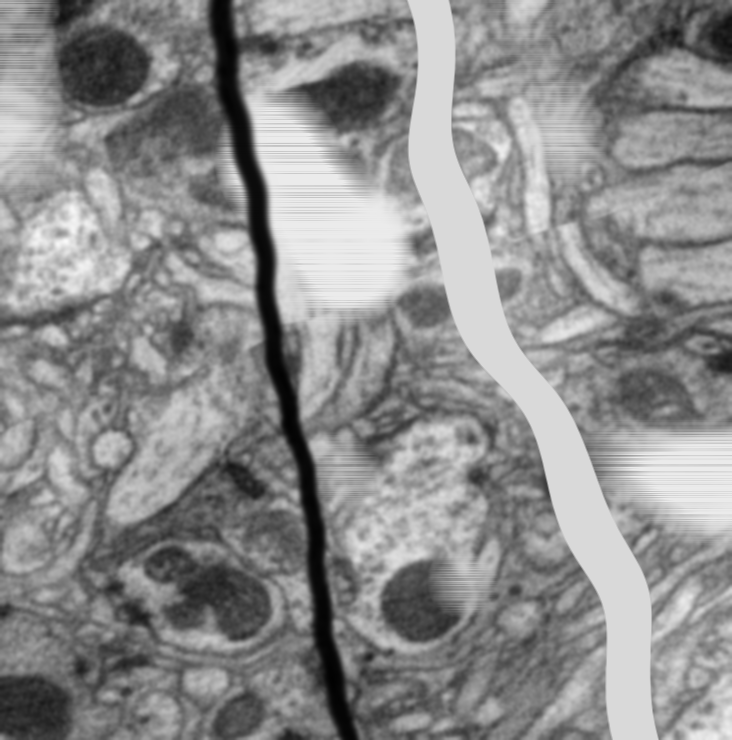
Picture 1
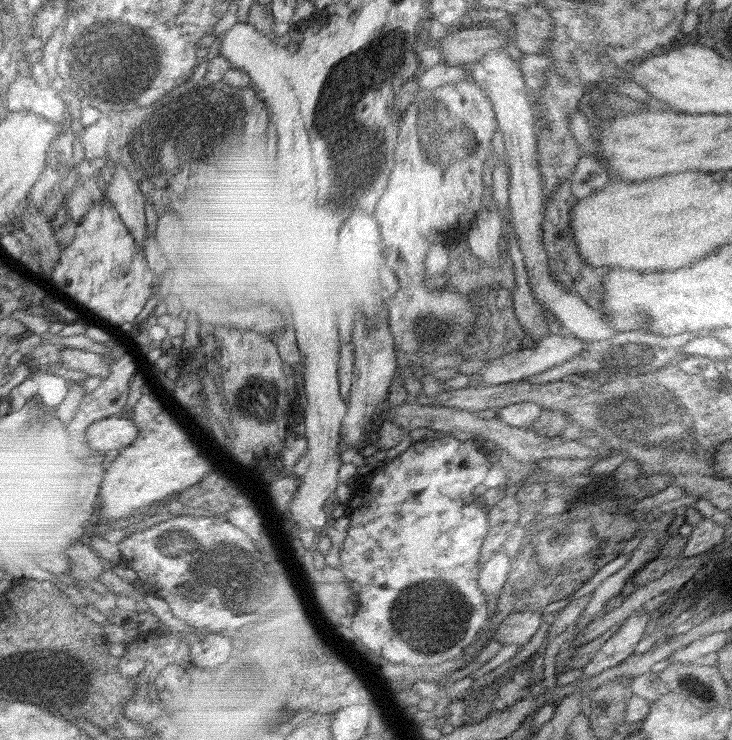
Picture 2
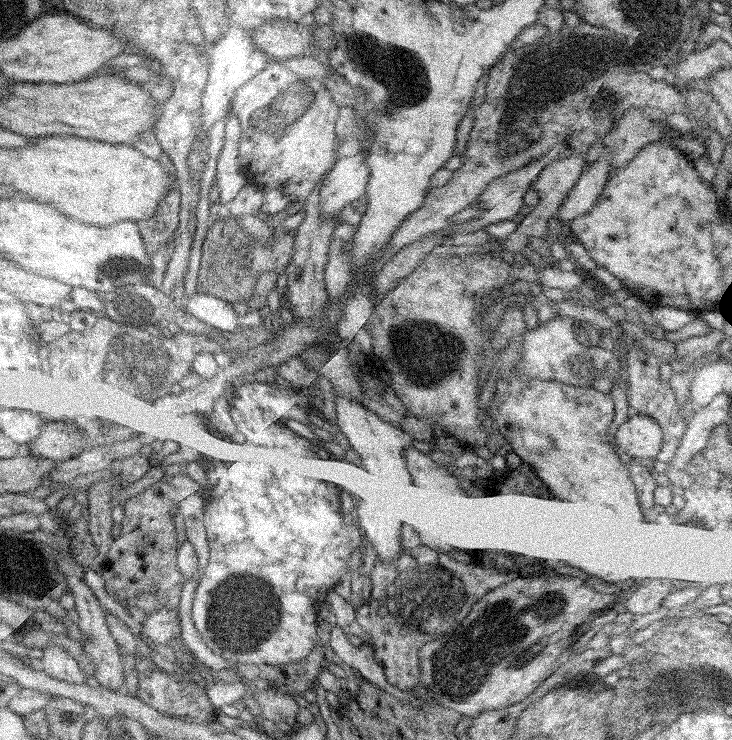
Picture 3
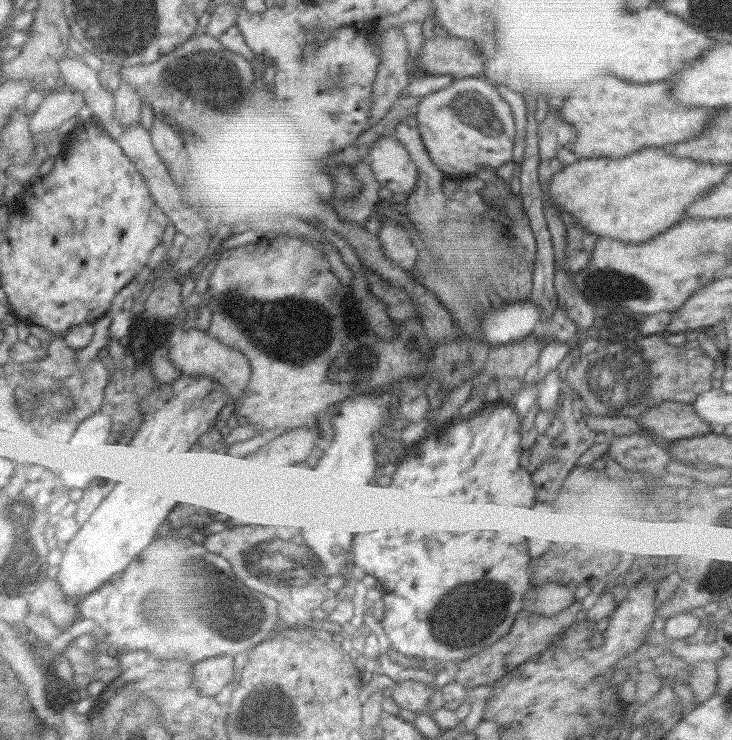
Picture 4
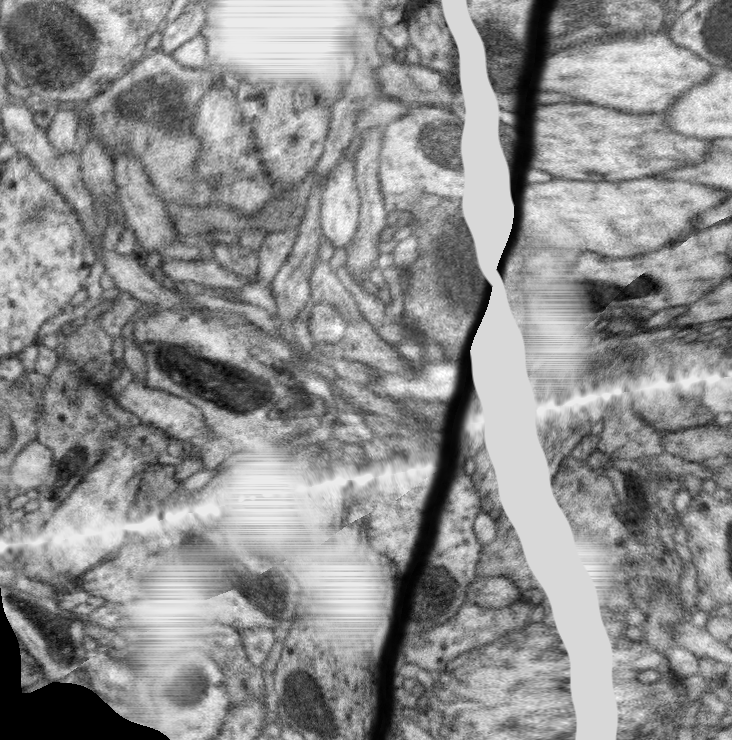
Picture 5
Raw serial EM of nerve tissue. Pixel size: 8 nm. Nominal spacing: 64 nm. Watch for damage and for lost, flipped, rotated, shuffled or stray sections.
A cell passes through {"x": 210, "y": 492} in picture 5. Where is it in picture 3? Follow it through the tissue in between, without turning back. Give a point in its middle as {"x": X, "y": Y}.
{"x": 440, "y": 486}

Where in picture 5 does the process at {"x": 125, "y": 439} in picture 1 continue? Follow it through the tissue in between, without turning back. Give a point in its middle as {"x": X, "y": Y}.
{"x": 33, "y": 467}

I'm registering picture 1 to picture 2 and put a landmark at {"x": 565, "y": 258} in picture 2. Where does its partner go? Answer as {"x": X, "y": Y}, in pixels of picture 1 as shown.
{"x": 597, "y": 234}

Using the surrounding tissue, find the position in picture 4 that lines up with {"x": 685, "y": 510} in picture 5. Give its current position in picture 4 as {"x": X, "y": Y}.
{"x": 683, "y": 505}

